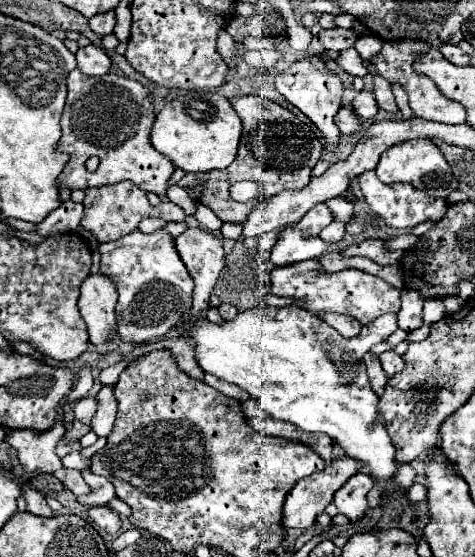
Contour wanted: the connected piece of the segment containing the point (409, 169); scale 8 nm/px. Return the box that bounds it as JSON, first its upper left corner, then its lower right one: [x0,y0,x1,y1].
[374,138,458,198]

